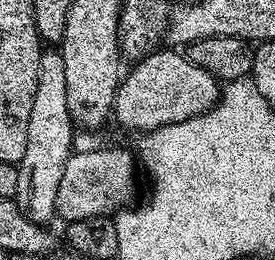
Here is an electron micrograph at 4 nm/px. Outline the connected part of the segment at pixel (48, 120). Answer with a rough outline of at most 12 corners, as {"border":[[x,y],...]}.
{"border":[[61,50],[38,59],[16,202],[55,218],[76,128]]}

